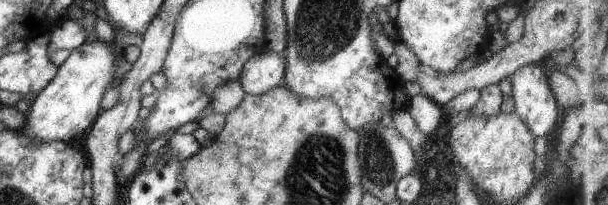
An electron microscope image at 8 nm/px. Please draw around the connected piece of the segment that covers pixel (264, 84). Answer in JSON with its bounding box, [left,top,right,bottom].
[238,50,284,96]

